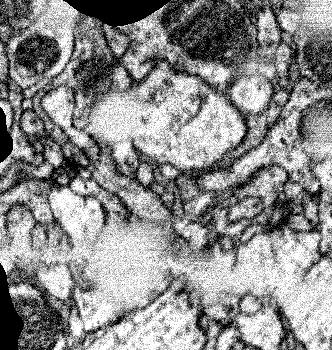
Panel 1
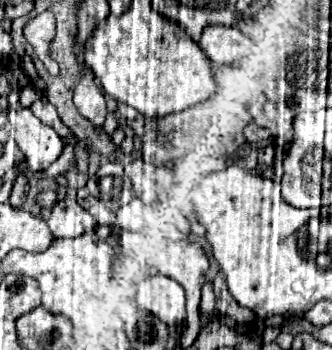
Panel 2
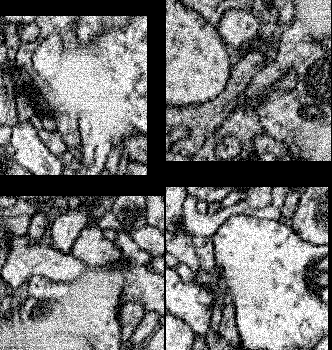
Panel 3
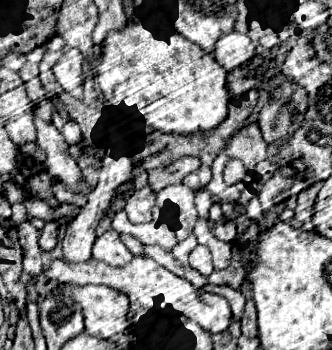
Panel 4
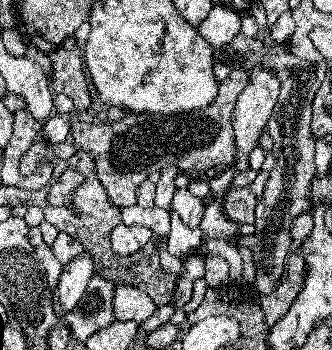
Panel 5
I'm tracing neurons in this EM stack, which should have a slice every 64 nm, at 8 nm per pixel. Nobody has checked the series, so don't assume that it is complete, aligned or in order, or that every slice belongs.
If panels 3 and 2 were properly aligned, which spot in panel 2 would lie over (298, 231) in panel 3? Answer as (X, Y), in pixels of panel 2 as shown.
(288, 194)

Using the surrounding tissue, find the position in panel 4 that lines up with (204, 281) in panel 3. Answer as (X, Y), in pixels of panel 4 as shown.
(222, 285)

